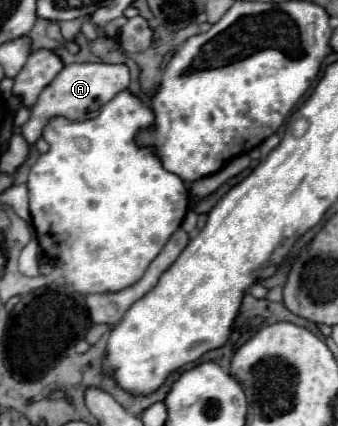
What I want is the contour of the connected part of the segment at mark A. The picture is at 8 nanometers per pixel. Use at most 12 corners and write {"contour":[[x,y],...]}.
{"contour":[[72,63],[40,93],[22,125],[32,145],[54,117],[96,115],[128,89],[130,69]]}

